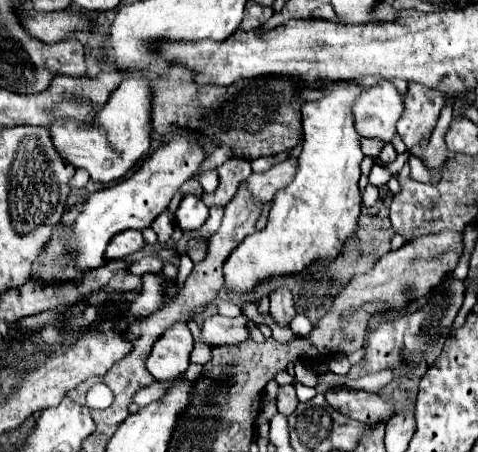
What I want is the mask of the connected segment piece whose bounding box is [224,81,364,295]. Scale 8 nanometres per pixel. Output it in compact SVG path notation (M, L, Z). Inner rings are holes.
M342 81L330 83L326 87L330 89L326 97L318 101L308 101L302 105L304 149L298 157L300 167L294 181L286 189L276 193L274 205L268 215L268 225L262 231L248 235L224 263L224 281L226 281L228 291L246 295L254 291L266 279L282 277L282 275L296 275L296 273L302 273L306 267L310 267L314 261L334 259L342 251L344 241L350 235L354 235L358 229L358 215L362 209L358 179L360 179L360 161L364 159L364 153L360 149L362 137L354 129L352 103L362 93L364 87L360 85L346 87Z

